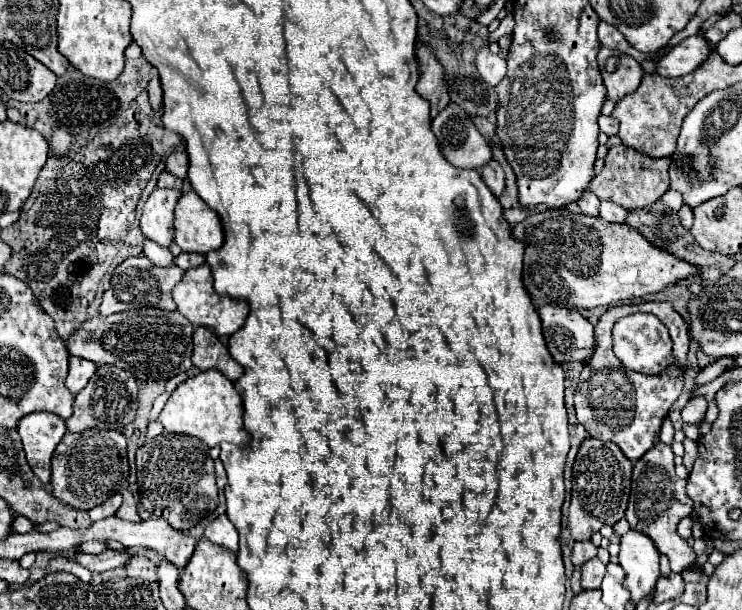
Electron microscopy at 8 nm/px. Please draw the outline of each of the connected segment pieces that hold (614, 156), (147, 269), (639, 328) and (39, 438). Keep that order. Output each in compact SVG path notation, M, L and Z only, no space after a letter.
M618 144L608 150L604 170L590 182L588 190L596 194L598 200L612 200L626 210L646 208L668 190L668 166L670 158L642 156L640 152L634 152L634 148Z
M136 256L124 260L120 266L116 266L112 278L110 278L110 288L102 294L102 304L98 312L102 316L120 312L122 308L162 308L162 310L176 310L176 304L172 300L172 288L182 280L182 270L172 264L166 268L154 266L146 256Z
M630 314L620 318L612 328L612 350L624 368L636 370L642 374L660 374L668 364L672 364L672 344L668 330L652 314Z
M32 412L20 418L18 432L32 472L42 480L42 484L48 484L52 452L66 434L64 420L52 412Z

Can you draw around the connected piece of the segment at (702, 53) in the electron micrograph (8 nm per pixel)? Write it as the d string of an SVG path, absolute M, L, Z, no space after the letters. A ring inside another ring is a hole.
M690 36L684 38L680 44L676 44L664 58L656 64L656 74L664 78L678 78L688 74L690 70L698 68L702 58L706 60L706 54L710 54L710 44L706 44L704 36Z

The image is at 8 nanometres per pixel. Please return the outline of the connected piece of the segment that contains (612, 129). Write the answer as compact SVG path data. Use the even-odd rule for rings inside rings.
M598 116L598 126L608 136L618 134L618 120L614 120L612 116Z

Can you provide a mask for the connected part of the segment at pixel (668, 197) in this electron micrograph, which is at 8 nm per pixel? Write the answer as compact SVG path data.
M669 189L660 199L667 207L674 211L678 211L683 205L682 194Z

